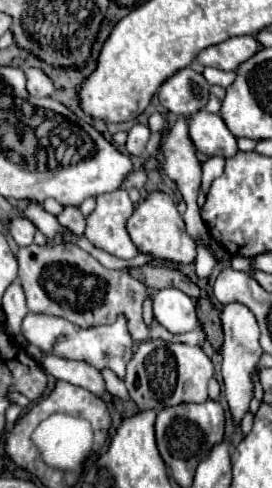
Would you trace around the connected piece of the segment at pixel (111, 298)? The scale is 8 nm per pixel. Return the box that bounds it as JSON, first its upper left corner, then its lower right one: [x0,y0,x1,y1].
[16,243,208,347]

